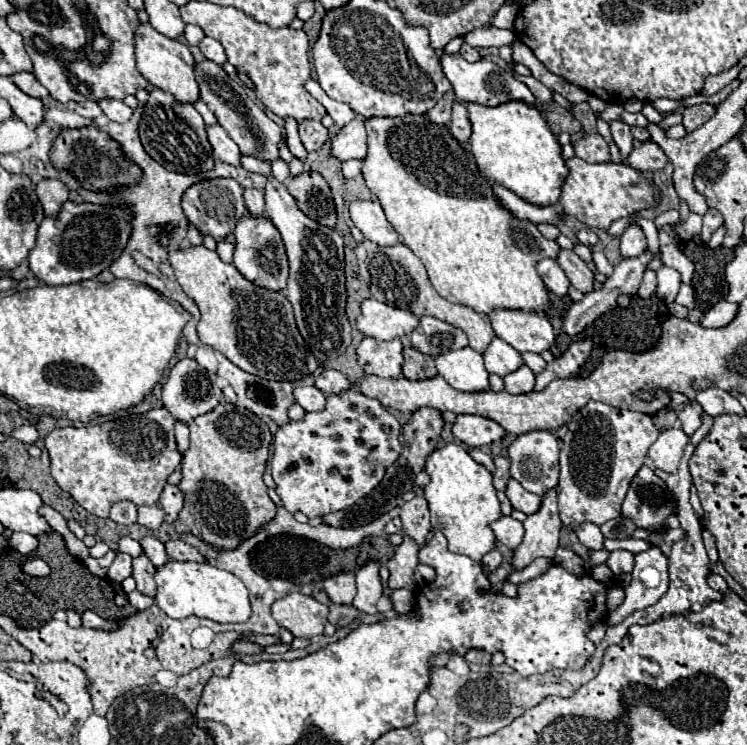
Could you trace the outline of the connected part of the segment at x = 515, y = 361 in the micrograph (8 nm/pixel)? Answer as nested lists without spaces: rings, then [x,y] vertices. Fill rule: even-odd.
[[[498,336],[492,340],[488,350],[484,352],[484,362],[486,362],[486,370],[490,374],[498,374],[502,378],[524,364],[520,352],[514,350],[508,342],[504,342]]]

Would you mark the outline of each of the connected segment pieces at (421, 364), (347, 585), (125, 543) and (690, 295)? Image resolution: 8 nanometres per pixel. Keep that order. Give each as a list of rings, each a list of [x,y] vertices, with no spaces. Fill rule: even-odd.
[[[406,344],[404,346],[402,374],[408,380],[424,380],[424,378],[436,376],[438,372],[436,372],[436,366],[434,366],[434,358],[428,358],[426,354],[420,354],[420,350],[416,350],[414,346]]]
[[[340,572],[336,576],[330,576],[322,582],[324,590],[328,592],[330,600],[336,604],[350,604],[356,596],[356,582],[354,572]]]
[[[122,536],[122,538],[120,538],[120,542],[118,542],[118,550],[130,554],[132,558],[136,558],[136,556],[142,554],[142,546],[140,546],[140,542],[136,542],[136,540],[128,538],[128,536]]]
[[[686,284],[680,286],[680,292],[676,296],[676,304],[686,306],[688,310],[694,308],[694,292],[692,292],[692,286],[686,286]]]

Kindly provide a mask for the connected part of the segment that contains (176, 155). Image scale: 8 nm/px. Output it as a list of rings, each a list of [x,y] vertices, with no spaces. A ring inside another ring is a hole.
[[[152,88],[140,120],[140,140],[144,150],[164,168],[180,174],[200,174],[214,166],[212,148],[206,138],[206,124],[192,104],[176,104],[172,94]]]

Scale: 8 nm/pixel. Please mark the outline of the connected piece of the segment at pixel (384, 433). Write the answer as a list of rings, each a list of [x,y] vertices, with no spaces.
[[[350,388],[342,394],[328,394],[324,410],[306,412],[302,420],[286,422],[274,436],[274,456],[270,466],[272,478],[276,482],[276,492],[282,498],[282,506],[290,514],[302,512],[308,518],[326,516],[330,512],[352,506],[356,500],[368,496],[382,482],[386,468],[398,460],[402,452],[398,436],[400,424],[382,406],[380,400],[368,398],[356,388]]]

